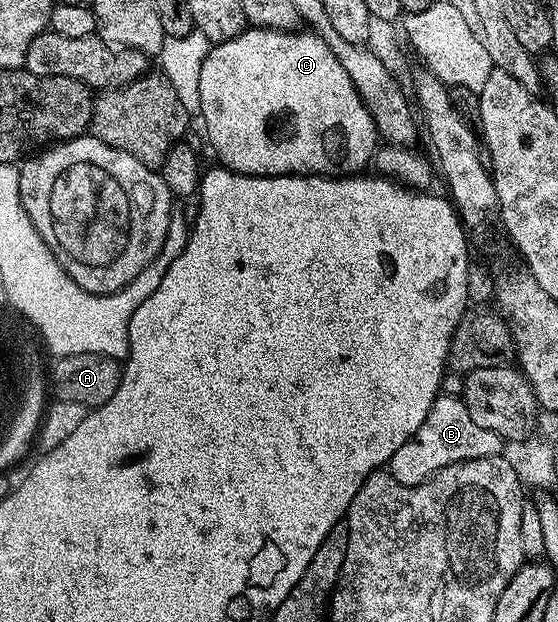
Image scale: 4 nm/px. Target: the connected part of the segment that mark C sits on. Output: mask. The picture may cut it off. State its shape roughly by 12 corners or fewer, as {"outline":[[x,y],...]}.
{"outline":[[320,35],[210,49],[200,120],[236,174],[357,176],[375,120]]}

